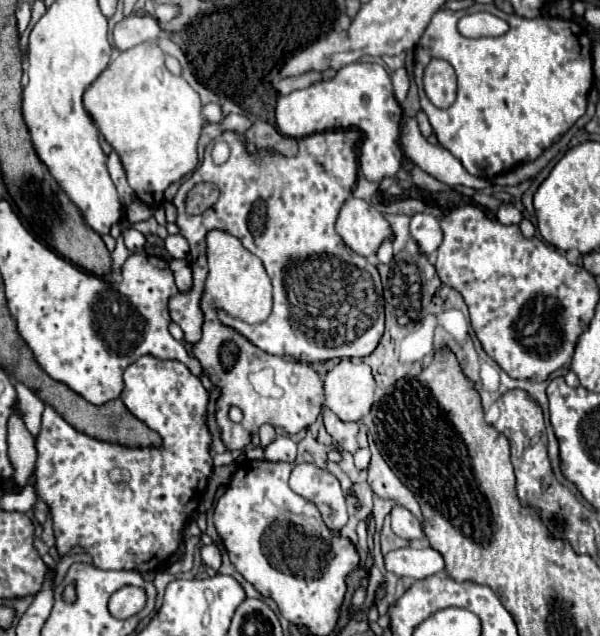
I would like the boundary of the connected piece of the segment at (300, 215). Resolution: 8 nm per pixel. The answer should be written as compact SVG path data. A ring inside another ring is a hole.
M225 131L225 133L221 133L221 135L217 137L217 141L225 141L225 143L231 147L231 157L229 157L229 161L227 161L225 165L215 165L213 159L211 159L211 149L213 149L213 143L215 143L215 141L211 141L211 143L207 145L203 163L193 171L193 175L191 175L189 179L183 181L183 185L179 187L179 191L177 191L175 199L173 199L173 203L177 205L177 225L179 225L179 229L181 229L181 235L187 239L187 243L189 243L189 247L191 247L187 259L189 259L191 269L193 269L193 287L191 287L191 291L187 291L187 293L177 293L175 299L171 299L171 303L169 303L169 311L171 311L171 319L183 329L187 343L197 343L197 341L201 339L201 327L203 327L201 297L203 297L205 279L207 279L207 273L209 273L209 269L207 269L207 241L205 241L205 239L207 239L207 233L209 233L209 231L221 229L221 231L237 237L237 239L243 243L245 249L249 249L253 255L257 255L257 257L263 261L265 271L267 271L267 275L269 275L271 281L273 281L273 311L271 311L271 315L269 315L263 323L259 323L259 325L247 325L247 323L243 323L243 321L239 321L239 319L235 319L229 315L223 315L223 311L221 311L221 313L219 313L219 320L224 325L233 327L237 333L241 333L243 337L247 337L253 345L257 345L259 349L263 349L263 351L267 351L267 353L271 353L271 355L289 355L289 357L293 357L293 359L301 361L301 363L321 363L321 361L327 361L327 359L333 359L333 357L365 357L365 355L369 355L369 353L377 347L377 343L379 343L379 339L381 339L381 335L383 335L383 297L381 297L383 287L381 287L379 273L377 273L377 269L375 269L375 271L353 271L353 269L349 269L349 267L357 265L359 259L355 259L355 253L343 243L343 239L339 239L339 235L337 235L337 231L335 231L335 215L339 213L339 207L343 205L343 199L347 199L347 197L353 193L353 185L355 185L355 181L357 181L357 155L355 155L355 145L353 145L353 143L355 143L353 133L357 133L357 131L331 131L331 133L313 133L313 135L309 135L309 137L301 137L301 139L299 139L299 155L297 155L297 157L285 157L285 155L275 153L275 151L271 151L271 149L257 149L255 155L251 155L251 153L243 147L243 141L241 141L233 131ZM201 181L209 181L209 183L215 183L215 185L219 187L219 191L221 191L219 201L217 201L213 207L209 207L207 211L203 211L201 215L187 215L187 211L185 211L185 207L183 207L183 201L185 201L187 193L189 193L197 183L201 183Z

